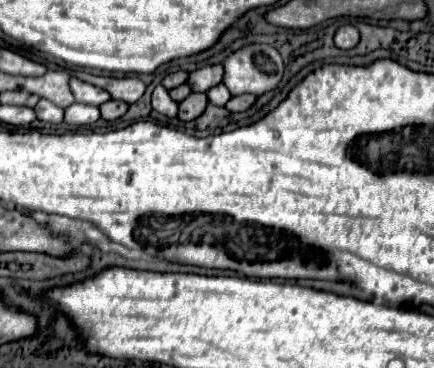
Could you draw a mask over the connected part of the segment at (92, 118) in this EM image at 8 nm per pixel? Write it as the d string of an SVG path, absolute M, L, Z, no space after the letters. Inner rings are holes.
M71 104L69 108L65 108L65 122L67 124L93 124L99 120L99 108L97 106L89 106L89 104Z

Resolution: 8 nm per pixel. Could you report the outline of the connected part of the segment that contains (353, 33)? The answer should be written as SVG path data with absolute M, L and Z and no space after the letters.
M345 24L335 34L335 46L341 48L341 50L351 50L351 48L357 46L357 42L359 42L359 32L357 32L355 26Z

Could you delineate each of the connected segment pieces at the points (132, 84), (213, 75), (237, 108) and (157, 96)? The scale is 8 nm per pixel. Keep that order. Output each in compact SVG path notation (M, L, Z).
M81 72L81 80L107 90L113 100L123 100L127 104L137 102L145 92L145 84L135 76L131 76L131 78L109 78L109 76L95 76L89 72Z
M219 64L195 70L189 74L189 80L187 80L187 84L191 86L193 92L207 92L221 82L223 82L223 66L219 66Z
M245 94L245 96L233 96L227 104L225 104L225 108L229 110L229 112L245 112L245 110L249 110L253 104L255 104L255 96L253 94Z
M157 86L153 92L153 110L159 114L165 114L169 118L175 118L177 108L179 108L179 104L175 100L171 100L169 92L163 86Z

